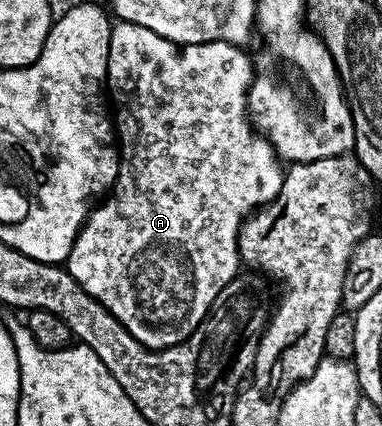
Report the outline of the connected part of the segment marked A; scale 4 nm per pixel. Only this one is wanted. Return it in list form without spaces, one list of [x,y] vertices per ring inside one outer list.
[[[118,21],[110,28],[106,87],[109,102],[113,106],[114,103],[118,106],[118,115],[116,111],[116,142],[120,148],[118,176],[109,194],[86,216],[86,223],[80,229],[64,266],[70,276],[89,295],[100,301],[100,305],[104,305],[104,309],[108,309],[108,313],[112,313],[112,317],[116,317],[116,321],[120,321],[120,325],[124,325],[124,329],[128,329],[128,333],[132,333],[132,337],[140,341],[140,345],[152,351],[163,351],[166,347],[184,343],[197,327],[206,322],[210,306],[216,301],[220,289],[224,289],[224,285],[231,283],[239,274],[238,230],[258,208],[270,203],[282,188],[283,164],[278,154],[274,152],[273,145],[264,136],[255,132],[246,109],[246,94],[250,92],[250,82],[254,80],[254,64],[251,56],[249,54],[246,56],[246,53],[243,48],[224,41],[200,45],[173,43],[160,37],[160,33],[152,33],[152,29],[144,29],[144,25]]]

